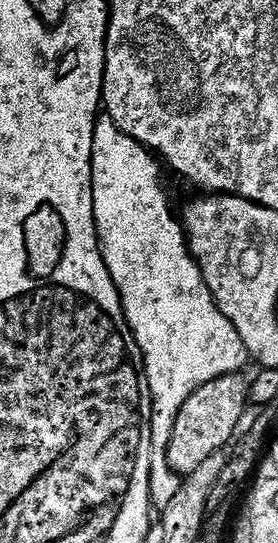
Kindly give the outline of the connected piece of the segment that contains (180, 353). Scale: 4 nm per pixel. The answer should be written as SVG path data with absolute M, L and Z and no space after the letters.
M108 118L98 119L95 126L95 138L93 139L93 217L97 223L97 241L101 247L103 262L115 282L118 294L121 295L121 305L125 311L125 320L129 323L135 342L145 359L145 373L147 374L147 382L153 399L153 409L151 410L151 446L153 449L151 450L149 498L154 509L164 510L171 502L171 498L175 498L175 494L179 494L181 489L182 477L173 472L169 465L169 443L171 442L171 430L175 426L175 418L179 414L183 402L187 402L187 398L191 398L191 394L195 394L195 390L199 390L199 386L203 386L220 376L231 376L240 373L242 371L241 367L247 364L247 353L239 334L235 330L235 326L231 326L228 318L218 310L211 290L207 290L207 282L203 278L195 258L189 252L182 221L179 219L178 213L176 216L173 213L172 206L169 205L169 196L165 193L164 182L161 181L160 167L162 168L162 165L159 163L158 157L150 152L149 149L144 148L138 140L131 138L123 130L119 130L119 126L115 126L113 120Z

